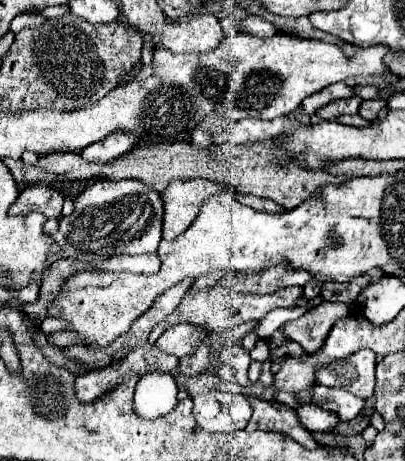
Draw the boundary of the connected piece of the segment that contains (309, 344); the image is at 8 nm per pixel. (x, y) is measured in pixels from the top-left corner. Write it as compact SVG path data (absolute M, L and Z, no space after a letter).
M323 301L298 320L282 324L280 330L286 334L286 338L300 344L306 352L316 352L316 348L324 344L324 336L328 336L332 324L349 315L350 311L353 312L351 304Z

